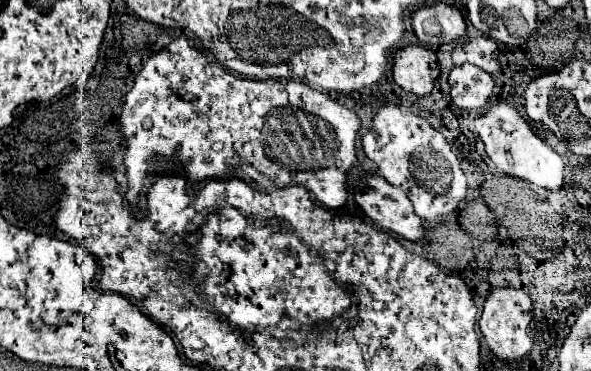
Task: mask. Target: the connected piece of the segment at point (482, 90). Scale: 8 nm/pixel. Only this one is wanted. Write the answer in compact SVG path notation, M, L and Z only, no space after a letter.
M473 64L453 66L447 80L451 86L451 100L463 110L485 108L495 86L491 74Z

